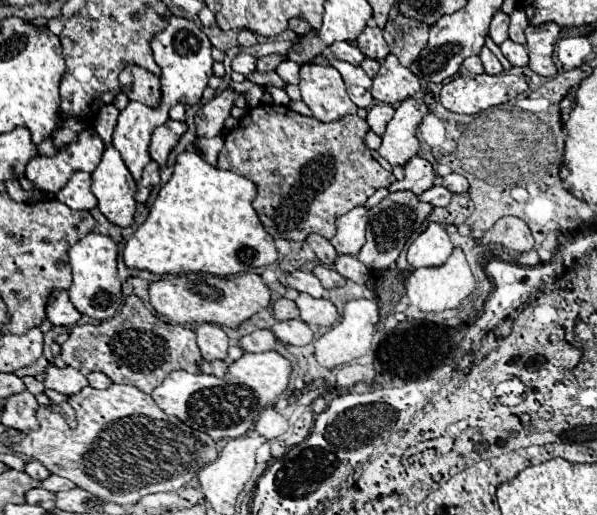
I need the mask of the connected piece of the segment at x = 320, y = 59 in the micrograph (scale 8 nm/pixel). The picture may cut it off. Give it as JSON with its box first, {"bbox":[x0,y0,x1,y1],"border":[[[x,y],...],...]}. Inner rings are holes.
{"bbox":[309,56,373,108],"border":[[[315,56],[309,60],[309,64],[323,64],[323,66],[331,64],[333,68],[337,68],[341,72],[341,76],[347,84],[347,94],[359,108],[369,108],[373,104],[371,78],[359,66],[351,66],[349,62],[343,62],[343,60],[329,60],[325,56]]]}

